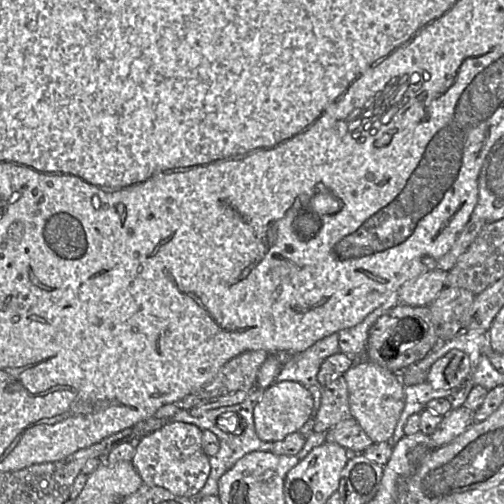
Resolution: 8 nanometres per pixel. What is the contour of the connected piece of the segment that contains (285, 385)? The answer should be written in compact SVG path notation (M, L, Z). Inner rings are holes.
M296 381L274 382L267 387L253 411L255 431L266 442L283 440L287 435L298 432L309 419L313 409L313 396L309 389Z

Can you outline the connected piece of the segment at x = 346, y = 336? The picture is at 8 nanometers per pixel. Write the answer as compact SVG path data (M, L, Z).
M398 293L391 295L380 307L370 313L359 324L339 331L340 351L353 357L363 358L366 352L369 331L377 319L399 304Z

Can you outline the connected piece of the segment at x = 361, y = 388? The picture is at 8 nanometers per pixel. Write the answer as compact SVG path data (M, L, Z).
M368 360L356 361L344 373L349 405L354 417L373 443L388 442L405 406L405 386L399 375Z

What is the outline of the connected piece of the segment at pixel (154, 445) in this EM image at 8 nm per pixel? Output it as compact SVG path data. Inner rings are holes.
M170 422L136 443L132 464L143 483L165 488L175 495L195 498L205 485L210 471L209 456L202 448L203 430L185 422Z

